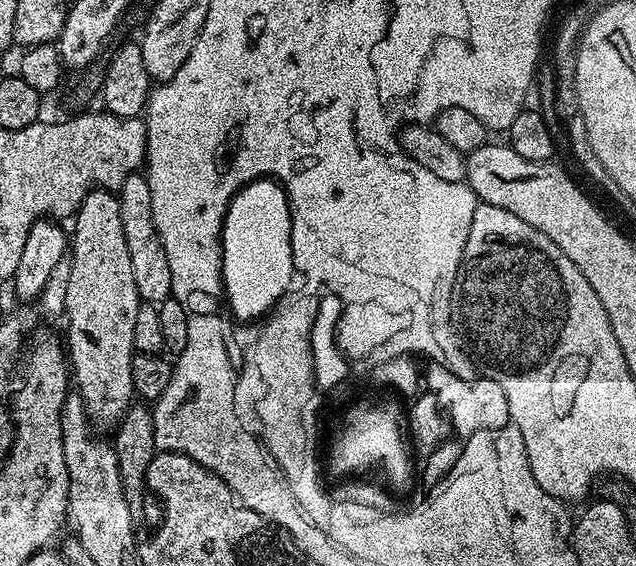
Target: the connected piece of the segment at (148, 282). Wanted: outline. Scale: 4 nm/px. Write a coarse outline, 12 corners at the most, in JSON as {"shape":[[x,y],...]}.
{"shape":[[142,172],[117,191],[140,302],[171,297],[173,274]]}

